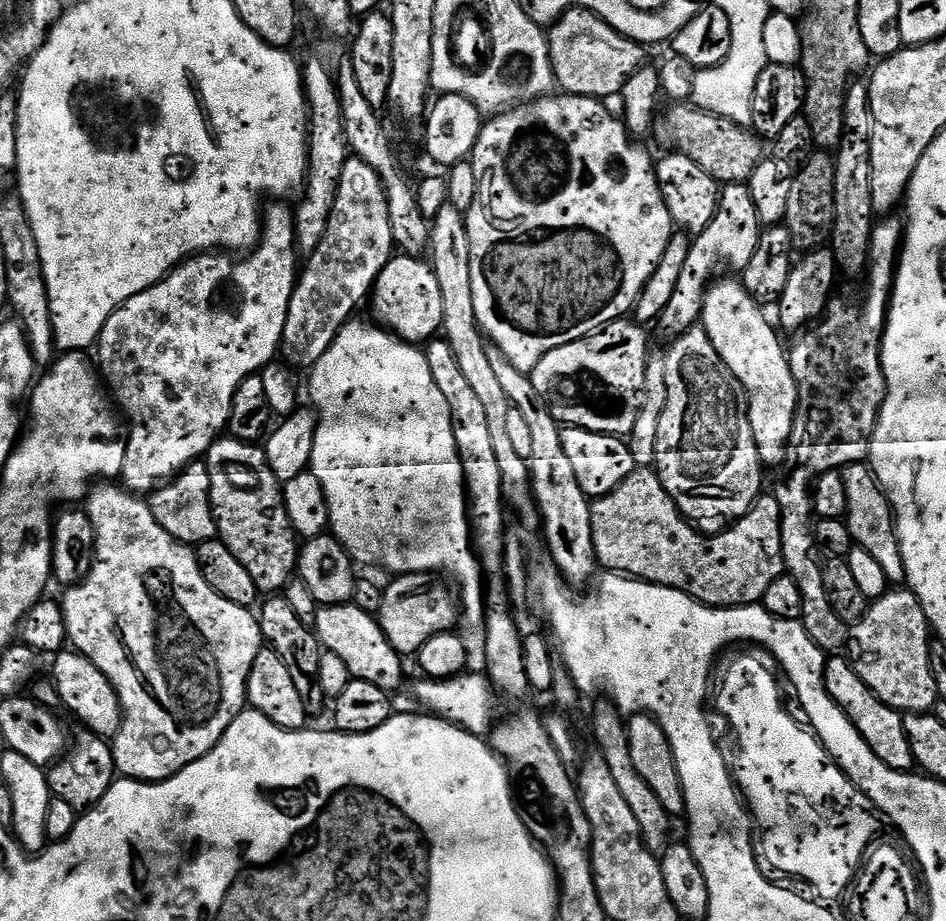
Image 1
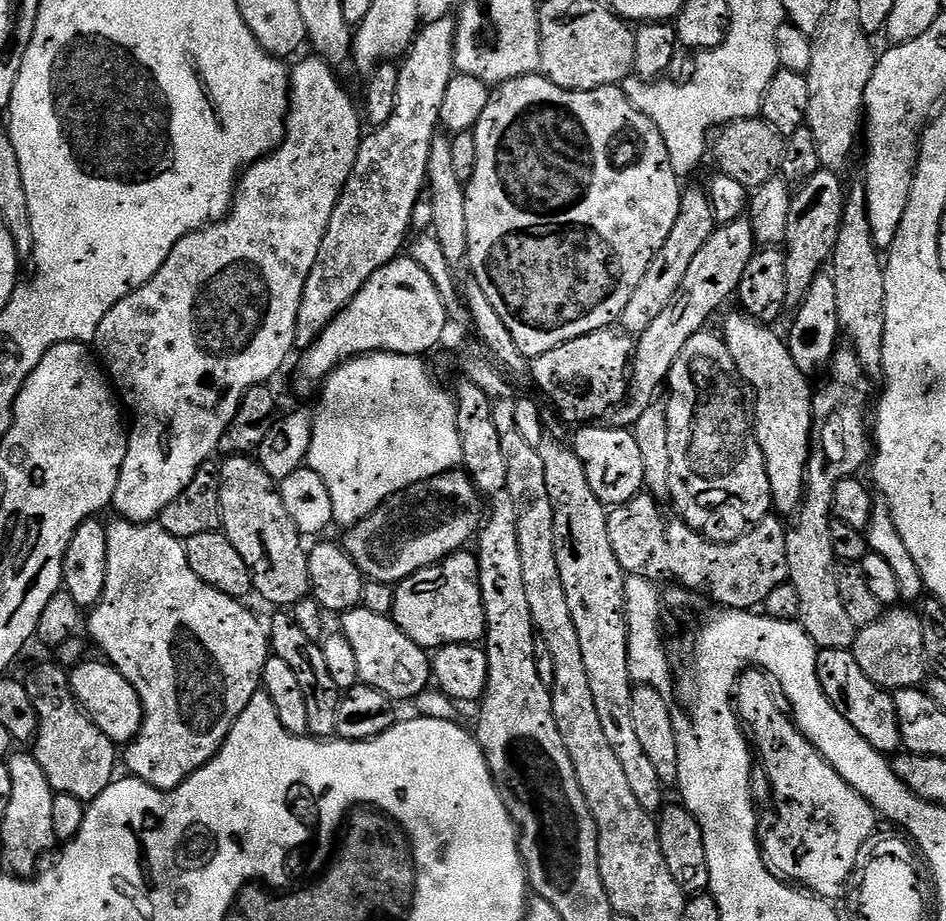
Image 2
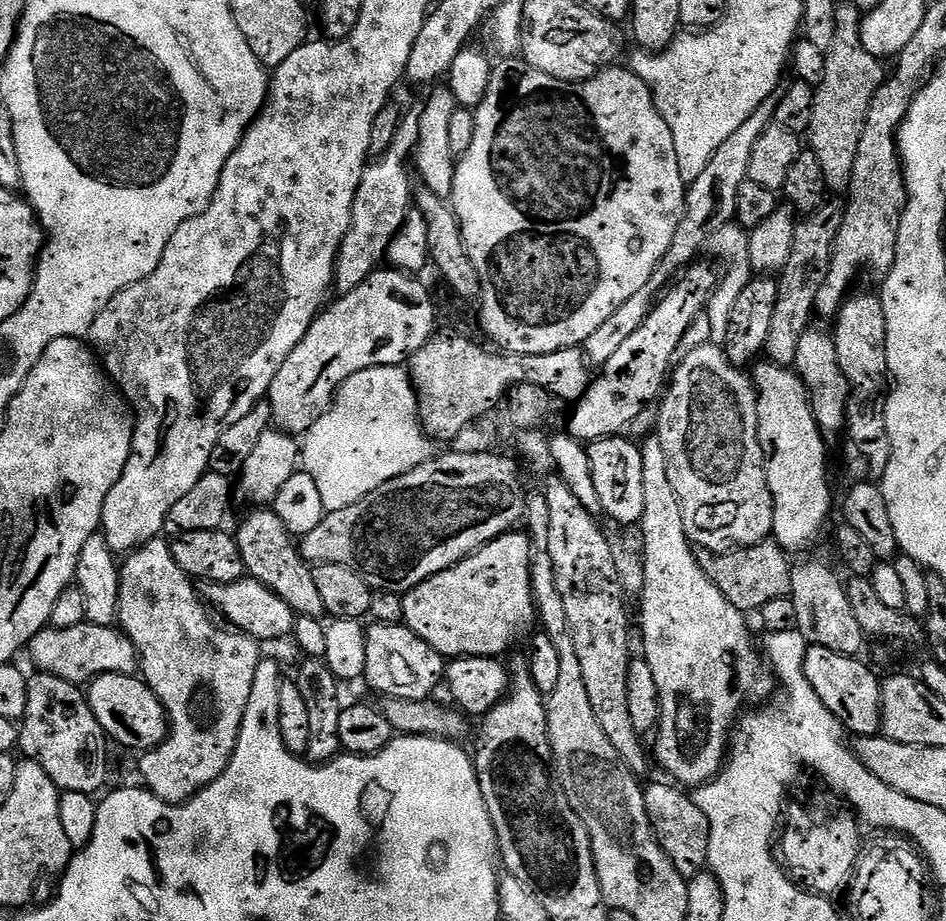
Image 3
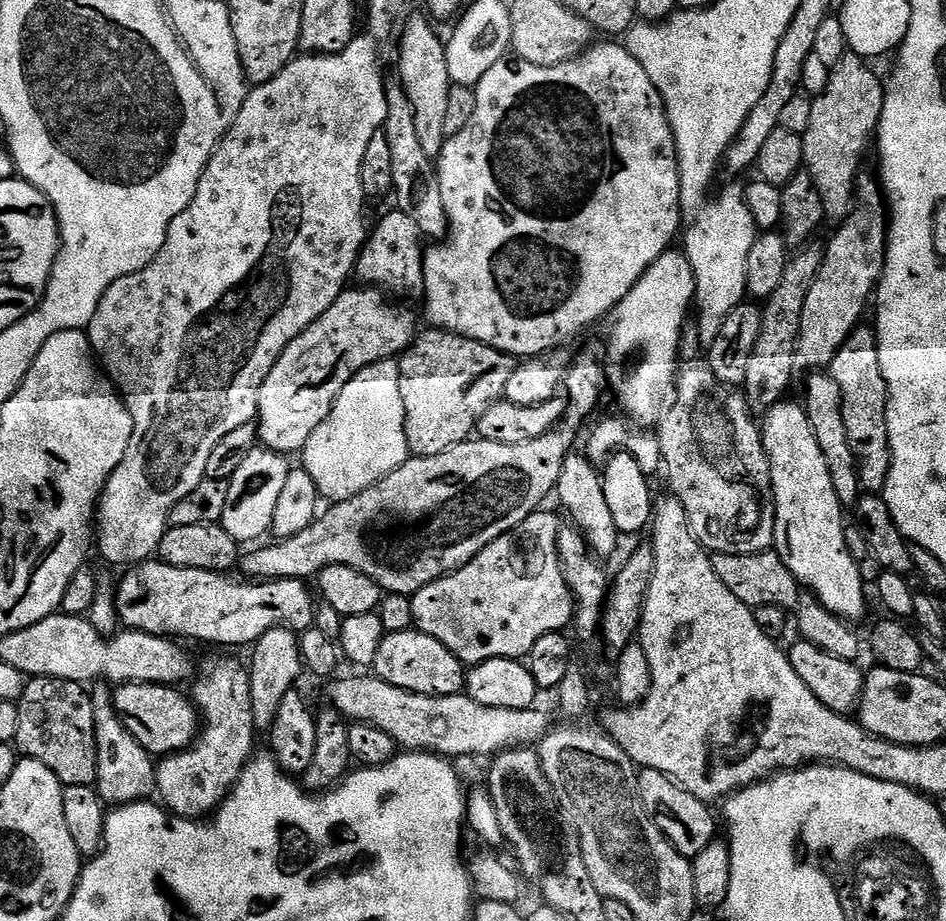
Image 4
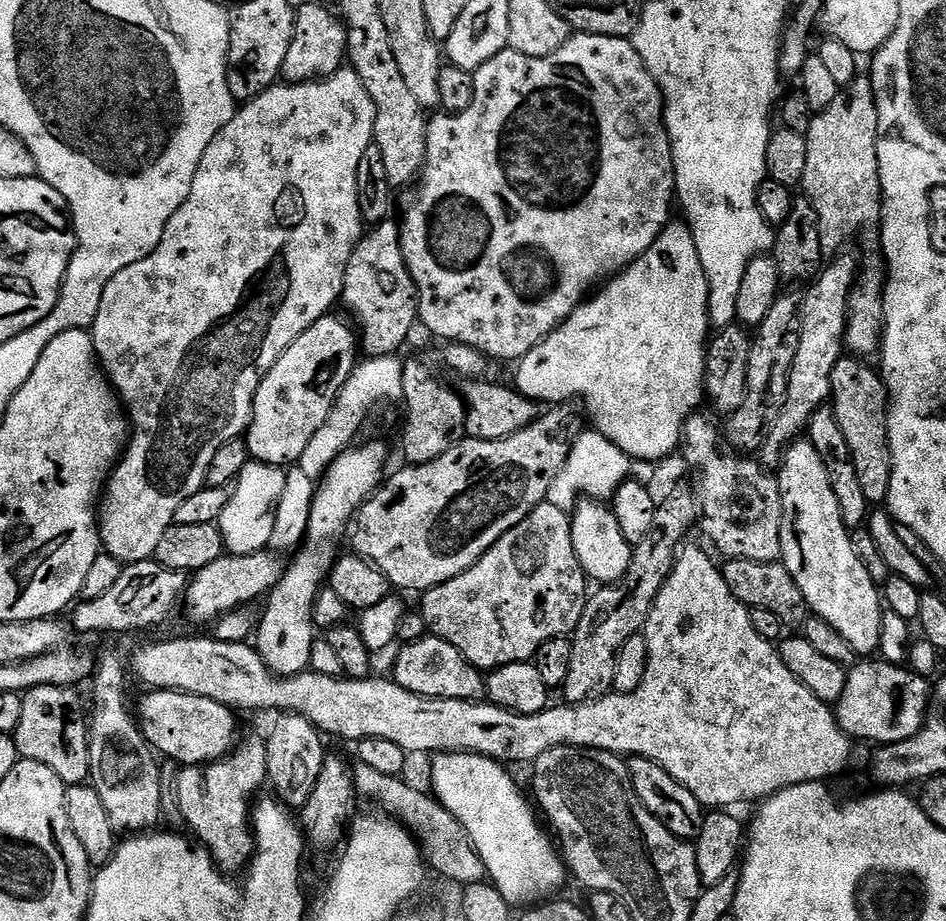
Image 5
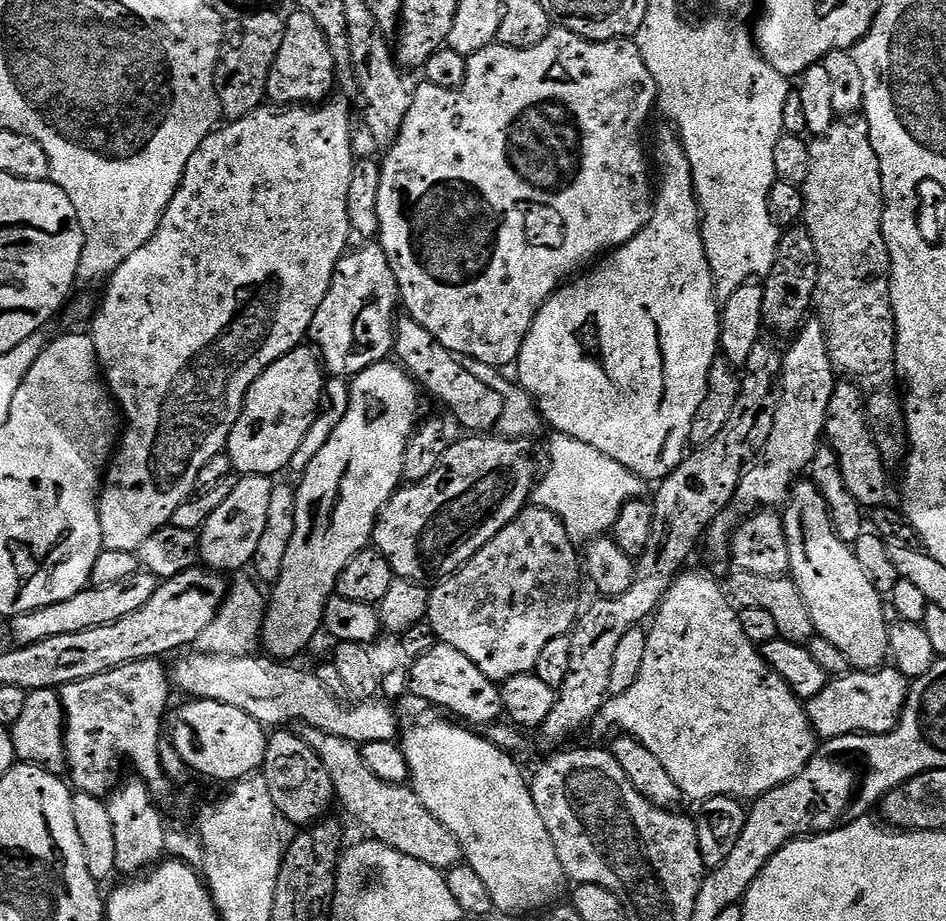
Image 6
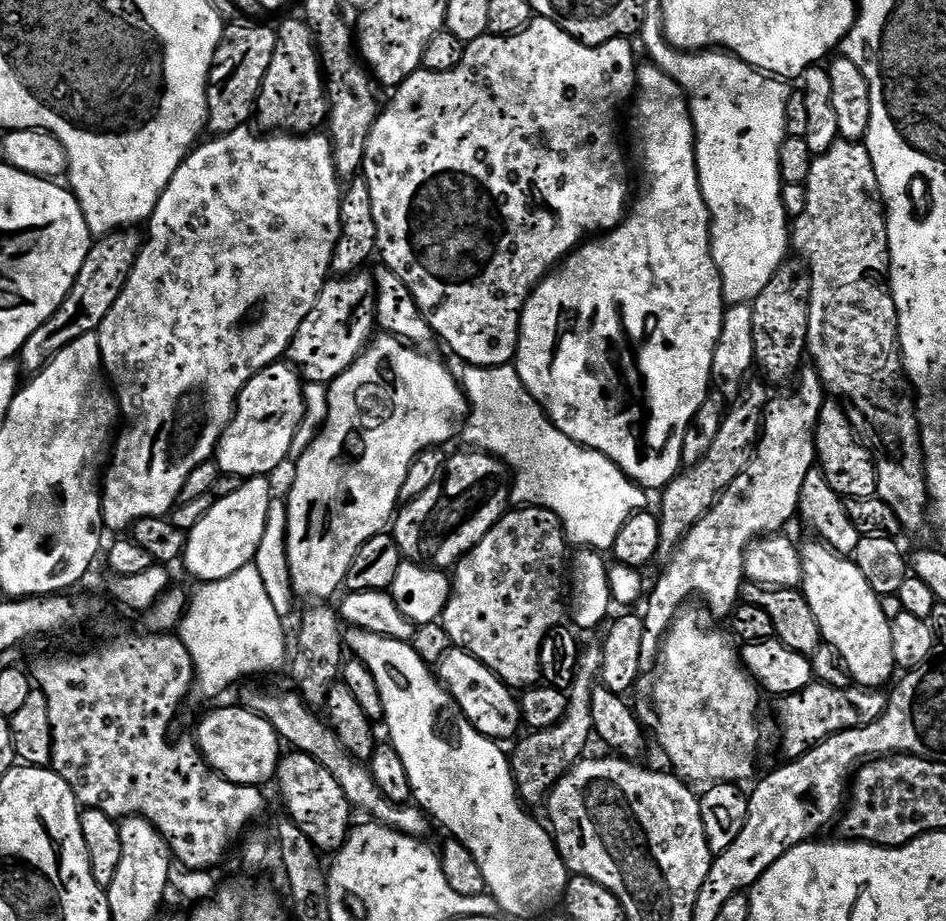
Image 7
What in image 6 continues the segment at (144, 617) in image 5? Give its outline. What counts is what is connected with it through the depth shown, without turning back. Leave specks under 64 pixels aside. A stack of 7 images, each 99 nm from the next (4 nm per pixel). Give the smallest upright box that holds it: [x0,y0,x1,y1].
[11,570,158,645]

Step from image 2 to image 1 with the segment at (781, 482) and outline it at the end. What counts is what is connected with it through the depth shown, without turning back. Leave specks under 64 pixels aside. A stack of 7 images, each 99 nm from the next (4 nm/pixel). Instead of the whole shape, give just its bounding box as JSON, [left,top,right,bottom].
[702,278,798,466]

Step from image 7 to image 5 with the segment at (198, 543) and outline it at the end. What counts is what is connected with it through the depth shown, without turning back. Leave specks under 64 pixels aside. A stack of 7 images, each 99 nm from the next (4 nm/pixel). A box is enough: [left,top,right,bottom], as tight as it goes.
[218,462,286,556]

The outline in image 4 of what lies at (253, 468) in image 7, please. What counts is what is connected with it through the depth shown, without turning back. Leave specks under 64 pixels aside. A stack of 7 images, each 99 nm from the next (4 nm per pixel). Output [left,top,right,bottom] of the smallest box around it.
[258,287,416,453]

